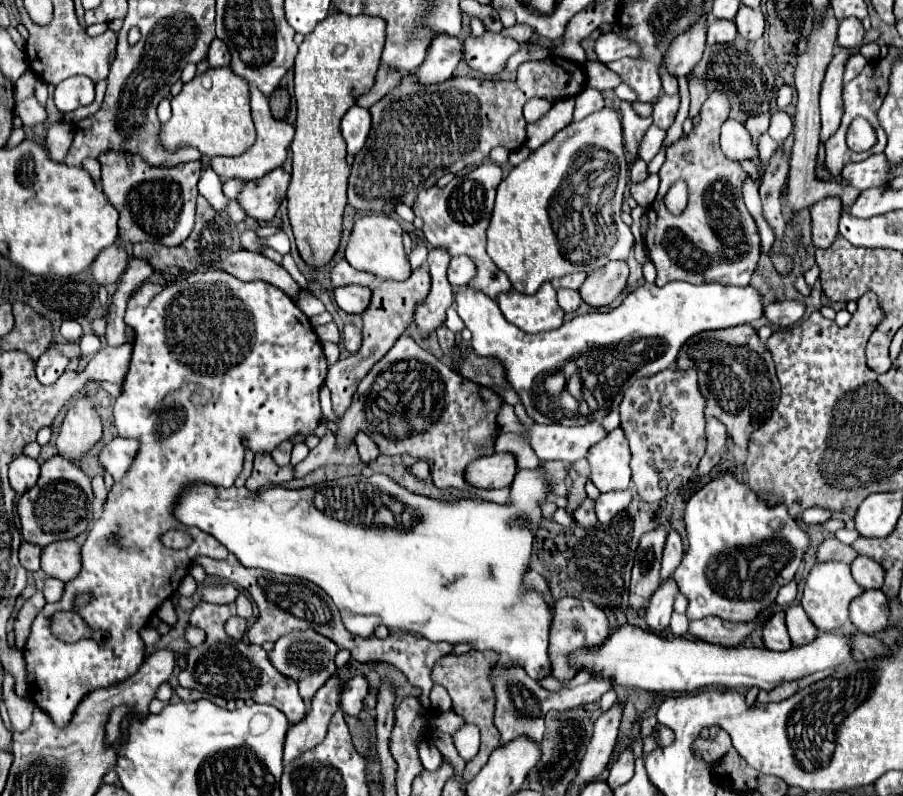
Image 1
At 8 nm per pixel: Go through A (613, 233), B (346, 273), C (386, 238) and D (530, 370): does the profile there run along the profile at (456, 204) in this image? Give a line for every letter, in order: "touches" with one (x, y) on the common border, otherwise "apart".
A: touches (486, 239)
B: apart
C: apart
D: touches (481, 291)

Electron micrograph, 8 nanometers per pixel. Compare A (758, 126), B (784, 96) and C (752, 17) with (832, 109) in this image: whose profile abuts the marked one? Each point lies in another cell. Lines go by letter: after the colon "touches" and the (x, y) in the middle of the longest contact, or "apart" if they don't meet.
A: apart
B: apart
C: apart

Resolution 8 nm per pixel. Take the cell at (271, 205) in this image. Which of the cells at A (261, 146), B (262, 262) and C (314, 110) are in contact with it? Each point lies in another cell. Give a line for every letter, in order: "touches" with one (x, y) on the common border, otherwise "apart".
A: touches (264, 174)
B: apart
C: touches (288, 186)

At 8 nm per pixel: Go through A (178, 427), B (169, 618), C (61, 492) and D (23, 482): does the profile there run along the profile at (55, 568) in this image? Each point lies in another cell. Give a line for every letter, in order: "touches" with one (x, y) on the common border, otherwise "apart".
A: touches (80, 568)
B: apart
C: touches (58, 540)
D: apart

